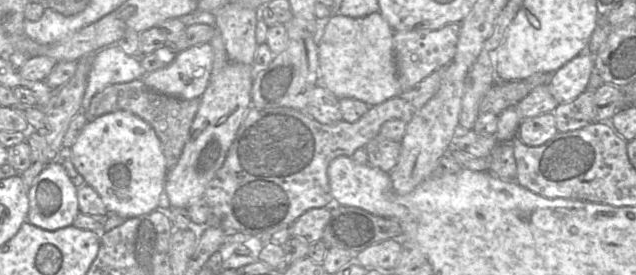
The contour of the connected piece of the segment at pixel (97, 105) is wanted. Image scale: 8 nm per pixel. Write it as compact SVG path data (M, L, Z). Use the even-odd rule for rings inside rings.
M142 79L112 84L91 99L86 115L97 117L117 110L128 110L148 122L158 136L168 170L178 162L189 138L191 125L200 106L200 97L192 99L169 96L150 89Z

